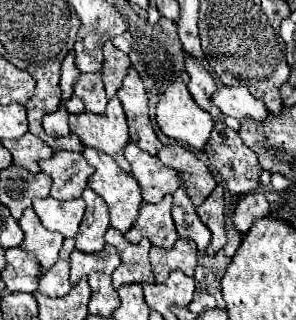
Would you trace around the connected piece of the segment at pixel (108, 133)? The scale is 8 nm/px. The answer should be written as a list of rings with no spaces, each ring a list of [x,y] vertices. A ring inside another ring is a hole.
[[[116,97],[108,101],[102,115],[92,115],[88,111],[80,115],[70,115],[70,131],[78,135],[86,147],[104,151],[118,163],[122,171],[130,173],[132,167],[122,153],[122,149],[130,143],[128,125],[124,109]]]

